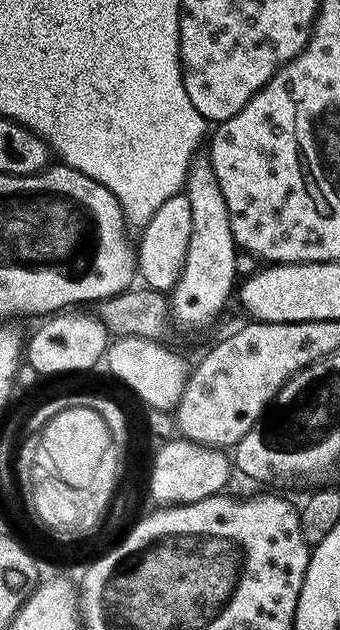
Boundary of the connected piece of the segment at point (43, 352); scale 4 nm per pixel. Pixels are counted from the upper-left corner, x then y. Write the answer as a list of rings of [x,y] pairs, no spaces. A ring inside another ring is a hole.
[[[63,311],[52,314],[25,345],[25,361],[34,367],[41,377],[73,371],[87,371],[106,356],[109,332],[96,314],[83,311]]]

